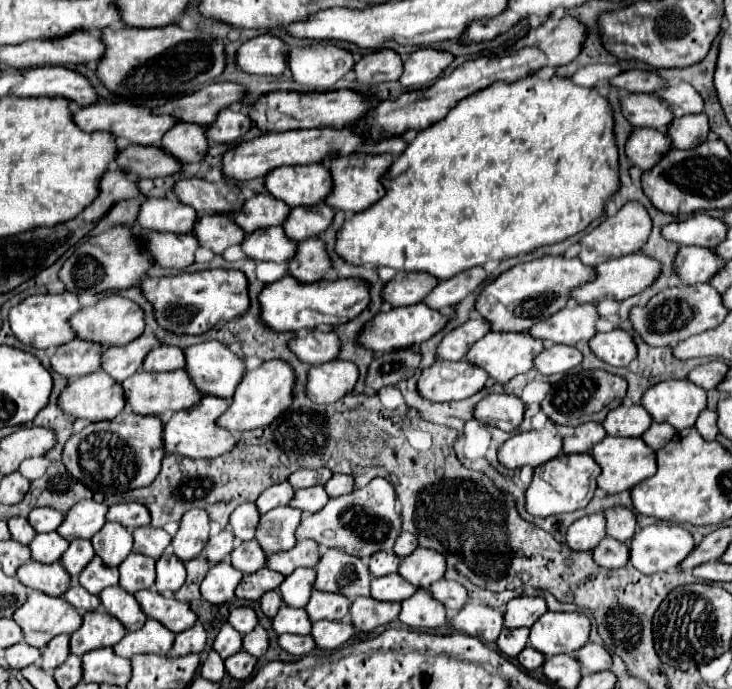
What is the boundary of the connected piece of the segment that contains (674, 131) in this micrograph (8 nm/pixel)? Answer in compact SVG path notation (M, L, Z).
M689 114L673 118L673 122L665 132L673 140L673 148L679 150L695 148L697 144L705 142L705 138L709 136L709 122L705 114Z

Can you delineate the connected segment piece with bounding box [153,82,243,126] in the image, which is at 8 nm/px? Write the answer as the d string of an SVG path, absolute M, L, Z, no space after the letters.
M215 82L189 96L169 100L165 106L153 110L153 114L169 114L179 122L191 122L207 126L217 118L217 112L239 102L243 98L243 88L233 82Z

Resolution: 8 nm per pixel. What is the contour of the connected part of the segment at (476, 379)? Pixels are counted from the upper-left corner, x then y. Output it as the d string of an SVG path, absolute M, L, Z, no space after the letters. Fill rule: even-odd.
M437 360L433 366L425 368L417 380L419 396L431 402L451 402L451 400L465 400L477 394L489 374L485 370L475 368L473 364L461 362L443 362Z

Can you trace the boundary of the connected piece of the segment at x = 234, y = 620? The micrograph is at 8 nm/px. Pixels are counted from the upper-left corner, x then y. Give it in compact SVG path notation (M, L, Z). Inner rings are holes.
M241 606L241 608L235 608L235 610L229 614L227 622L229 622L237 632L247 634L247 632L251 632L251 630L257 626L257 614L255 614L249 606Z

